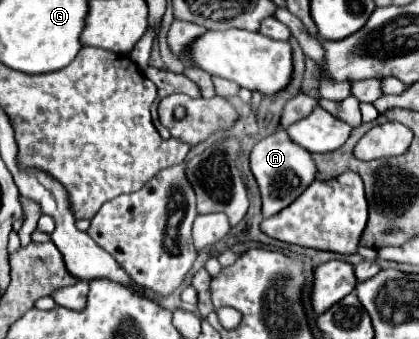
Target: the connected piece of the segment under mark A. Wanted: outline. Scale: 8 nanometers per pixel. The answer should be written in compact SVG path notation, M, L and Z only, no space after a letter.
M279 129L273 135L261 139L251 151L251 171L259 183L263 199L263 217L273 217L285 207L289 207L313 181L317 175L317 165L307 149L293 143L287 131Z

